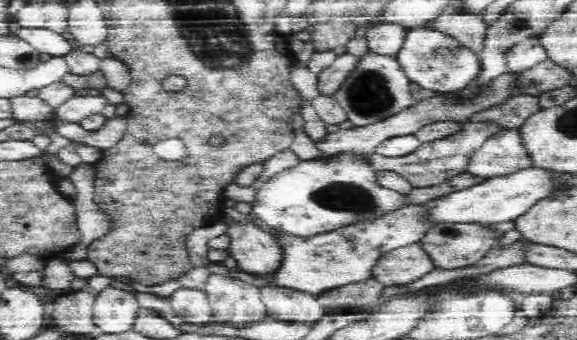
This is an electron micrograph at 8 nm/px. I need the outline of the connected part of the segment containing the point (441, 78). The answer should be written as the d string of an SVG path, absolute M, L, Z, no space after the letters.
M430 24L405 28L403 43L395 56L411 82L437 94L464 90L476 82L482 72L479 54L472 48L465 47L454 35L439 31Z

